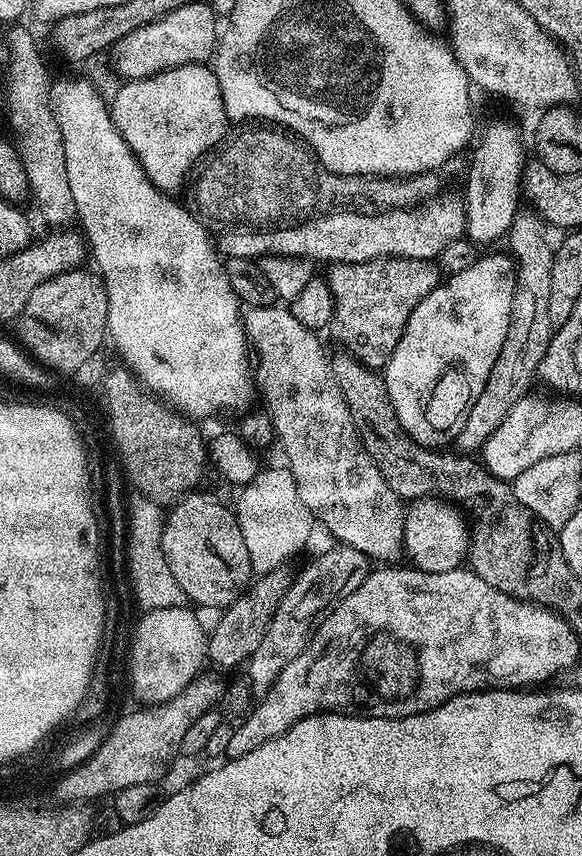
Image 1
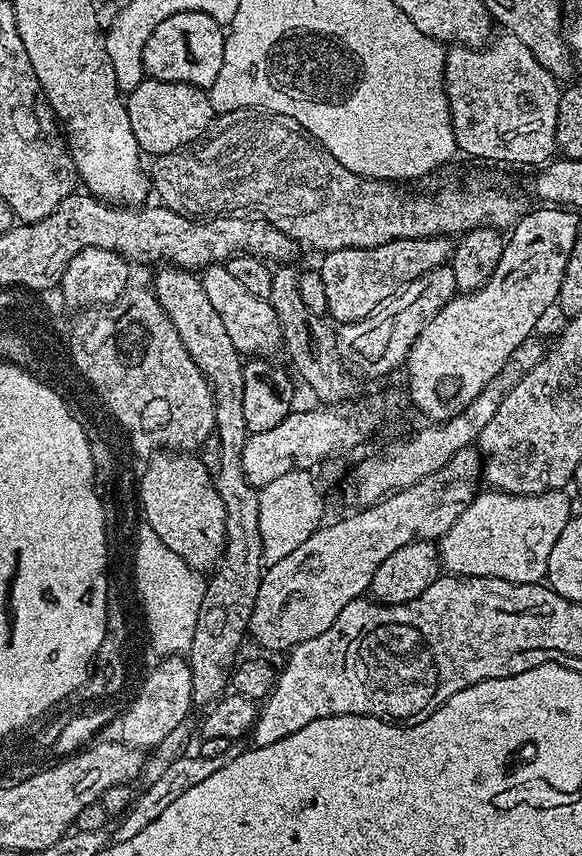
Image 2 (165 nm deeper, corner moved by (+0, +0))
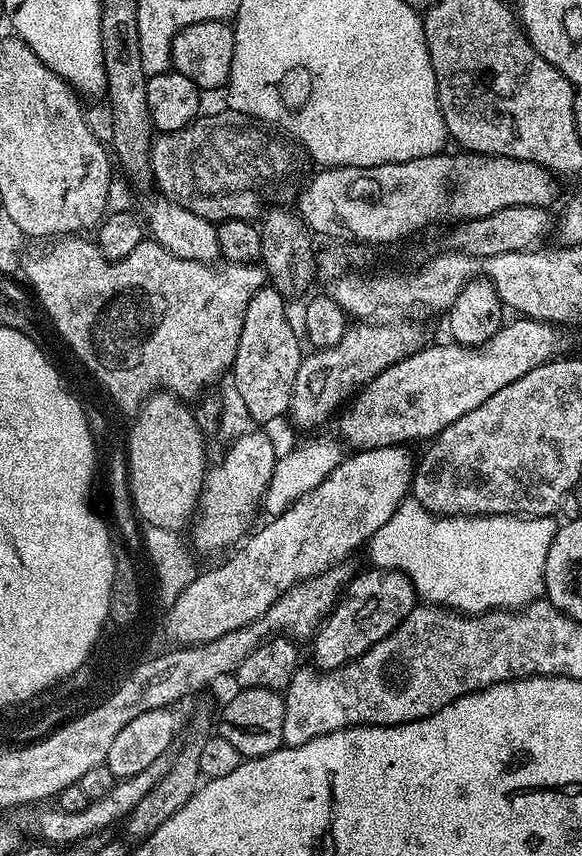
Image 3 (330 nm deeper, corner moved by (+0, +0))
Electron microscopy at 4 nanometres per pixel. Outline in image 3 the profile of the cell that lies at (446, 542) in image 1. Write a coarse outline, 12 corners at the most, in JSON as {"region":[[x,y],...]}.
{"region":[[401,572],[344,585],[311,637],[311,663],[341,668],[417,607]]}

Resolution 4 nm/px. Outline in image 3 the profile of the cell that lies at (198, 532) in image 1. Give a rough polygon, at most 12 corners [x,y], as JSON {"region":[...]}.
{"region":[[162,390],[126,441],[145,525],[179,533],[196,515],[206,436]]}

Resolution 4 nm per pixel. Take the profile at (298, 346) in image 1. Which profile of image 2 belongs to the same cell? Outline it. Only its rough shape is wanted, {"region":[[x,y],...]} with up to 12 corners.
{"region":[[220,262],[200,281],[231,341],[248,358],[281,351],[268,300],[249,294]]}

